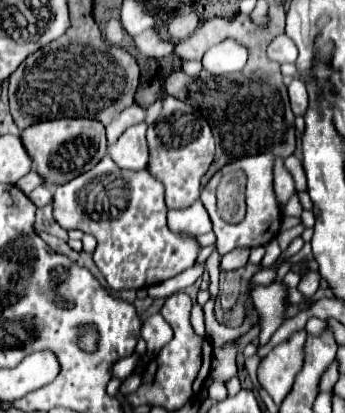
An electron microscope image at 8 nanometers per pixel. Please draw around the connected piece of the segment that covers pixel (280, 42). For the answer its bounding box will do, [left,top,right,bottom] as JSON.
[267,35,297,63]

